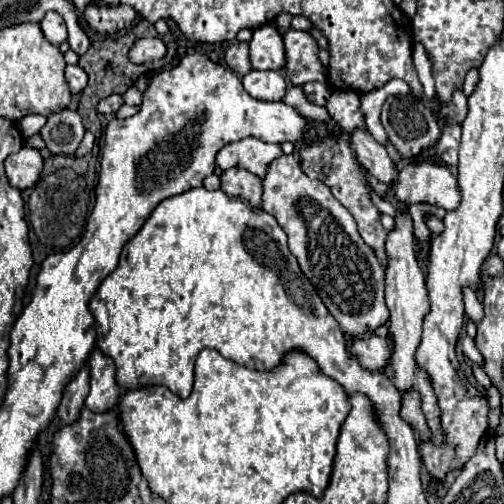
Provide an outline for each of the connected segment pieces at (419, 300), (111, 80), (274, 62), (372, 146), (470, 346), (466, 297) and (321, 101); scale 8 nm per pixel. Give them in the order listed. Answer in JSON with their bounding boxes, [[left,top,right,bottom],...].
[[385,209,445,443],[79,19,159,133],[249,25,285,69],[349,129,397,185],[463,339,483,367],[463,287,484,324],[303,83,331,105]]

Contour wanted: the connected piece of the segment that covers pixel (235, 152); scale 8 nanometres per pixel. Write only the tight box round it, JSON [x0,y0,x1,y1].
[217,137,283,177]

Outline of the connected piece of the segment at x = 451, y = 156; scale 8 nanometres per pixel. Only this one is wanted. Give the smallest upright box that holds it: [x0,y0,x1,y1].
[437,125,461,169]

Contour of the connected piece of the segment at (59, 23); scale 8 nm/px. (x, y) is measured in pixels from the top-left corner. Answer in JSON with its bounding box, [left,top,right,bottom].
[39,11,67,45]

